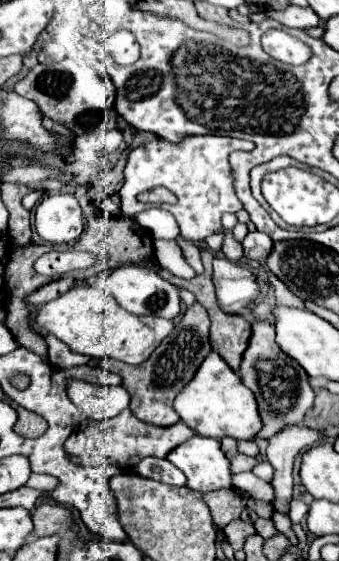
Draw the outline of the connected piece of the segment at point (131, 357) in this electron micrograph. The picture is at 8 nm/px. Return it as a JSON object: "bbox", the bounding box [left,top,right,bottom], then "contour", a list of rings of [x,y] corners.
{"bbox":[36,287,174,365],"contour":[[[72,287],[58,299],[44,303],[36,317],[36,323],[46,329],[46,333],[56,335],[72,351],[88,357],[110,357],[128,365],[144,363],[150,353],[164,341],[172,331],[174,323],[160,317],[142,317],[122,309],[112,293],[96,287]]]}

